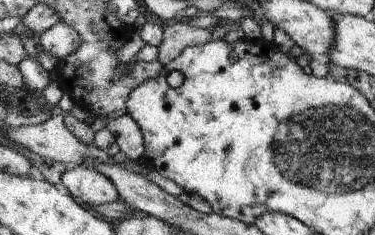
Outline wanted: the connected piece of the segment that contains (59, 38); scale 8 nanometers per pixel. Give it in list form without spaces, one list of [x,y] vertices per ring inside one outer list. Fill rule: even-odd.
[[[59,22],[45,33],[36,36],[39,49],[44,54],[51,54],[60,60],[73,54],[81,44],[81,36],[67,24]]]

